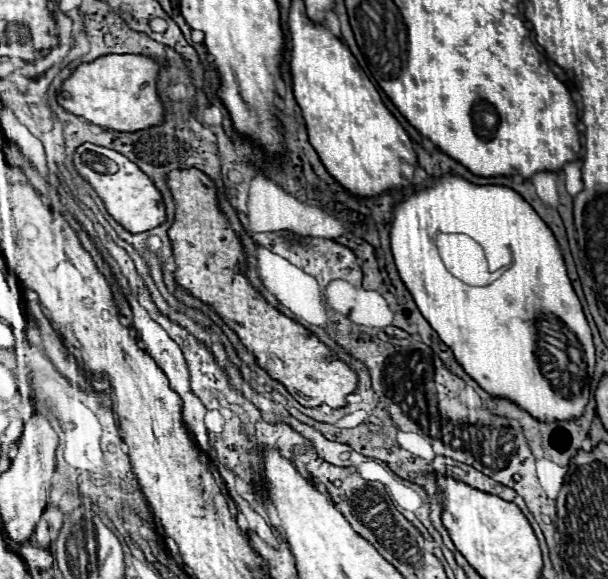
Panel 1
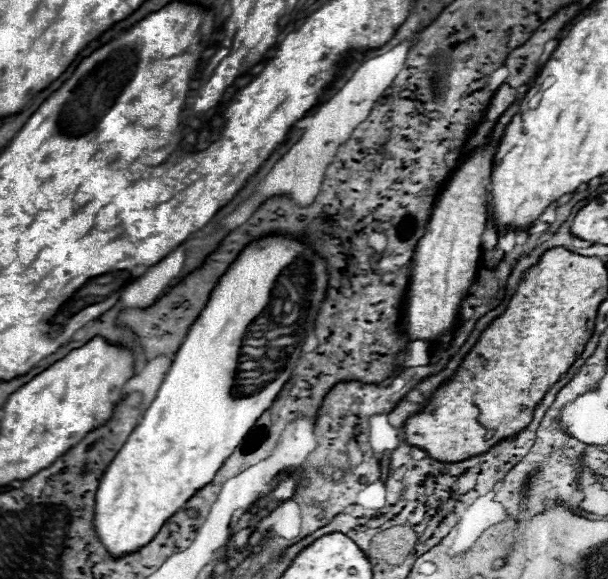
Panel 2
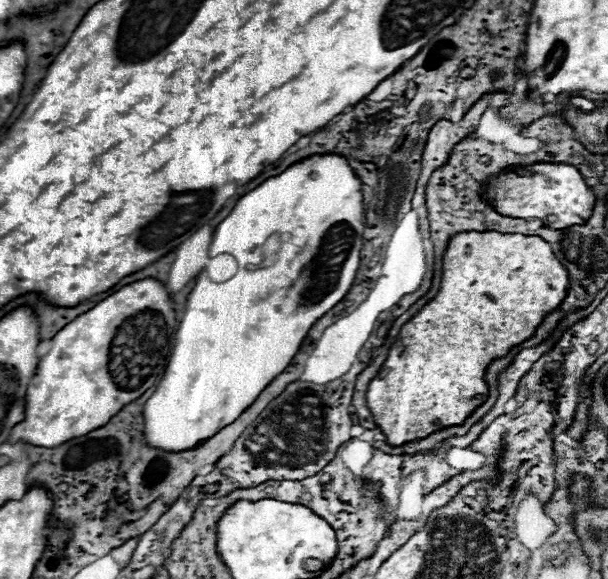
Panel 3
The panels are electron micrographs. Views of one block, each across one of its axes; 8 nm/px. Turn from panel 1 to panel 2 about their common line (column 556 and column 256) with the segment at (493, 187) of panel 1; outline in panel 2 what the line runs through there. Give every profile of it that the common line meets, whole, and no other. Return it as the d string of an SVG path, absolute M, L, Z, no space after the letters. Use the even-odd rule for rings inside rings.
M282 236L252 242L228 268L214 288L208 306L176 352L142 422L128 436L126 444L118 450L102 476L96 492L94 530L110 556L118 558L138 552L160 532L162 524L196 494L196 490L212 482L218 468L244 440L262 412L272 406L282 386L288 382L302 354L302 344L314 330L324 290L326 262L314 258L302 242ZM242 346L260 348L266 356L246 356L246 360L238 360L244 356L240 354Z

